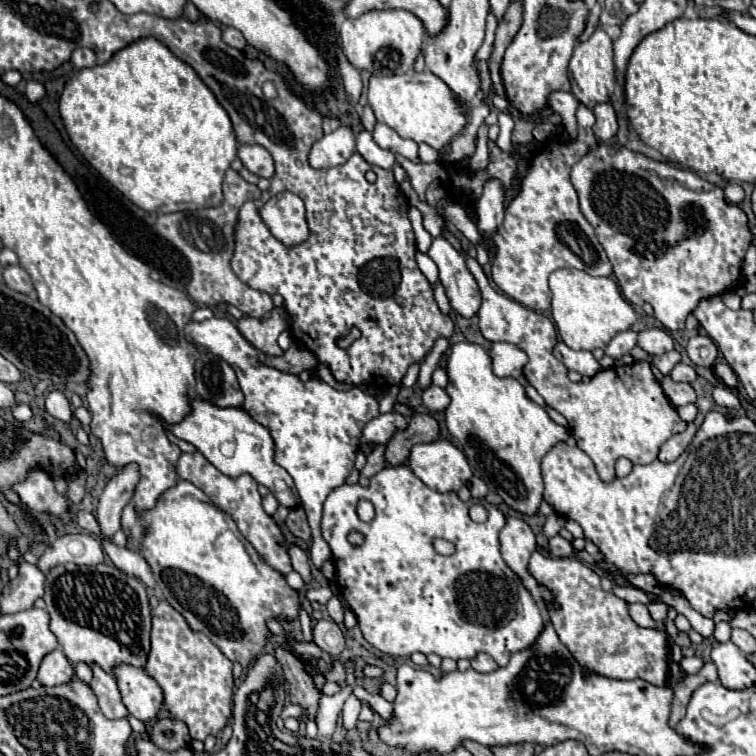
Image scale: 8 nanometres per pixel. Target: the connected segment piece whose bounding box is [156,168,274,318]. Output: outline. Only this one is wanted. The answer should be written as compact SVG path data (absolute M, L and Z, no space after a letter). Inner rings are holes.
M230 168L224 178L224 202L218 208L202 208L192 212L174 212L158 216L156 232L186 256L190 272L194 274L194 280L190 278L186 286L186 292L194 302L216 306L218 302L224 300L240 308L246 316L254 318L262 318L274 308L272 298L266 292L258 292L242 284L240 278L230 270L230 258L234 254L234 242L236 242L238 210L242 208L244 202L258 200L260 194L262 192L256 184L248 184L236 170Z

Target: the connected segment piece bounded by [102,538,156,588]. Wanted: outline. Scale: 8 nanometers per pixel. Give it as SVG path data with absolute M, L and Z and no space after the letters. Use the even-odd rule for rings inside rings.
M102 538L102 546L104 546L104 552L110 556L110 560L114 562L114 566L118 570L140 578L148 588L156 586L154 576L150 572L150 566L148 566L148 562L144 560L144 556L140 552L132 552L128 548L118 548L114 542L108 542L104 538Z

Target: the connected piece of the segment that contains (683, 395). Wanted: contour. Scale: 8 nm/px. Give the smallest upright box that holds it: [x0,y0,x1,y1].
[662,376,696,406]

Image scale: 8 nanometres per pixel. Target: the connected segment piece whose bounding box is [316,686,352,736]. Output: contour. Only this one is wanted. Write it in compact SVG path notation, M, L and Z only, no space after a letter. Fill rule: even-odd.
M344 686L334 696L322 696L320 698L320 702L318 702L318 718L316 718L320 736L332 736L332 732L336 728L336 722L338 722L338 716L342 712L342 704L350 696L350 692L352 692L352 688Z

